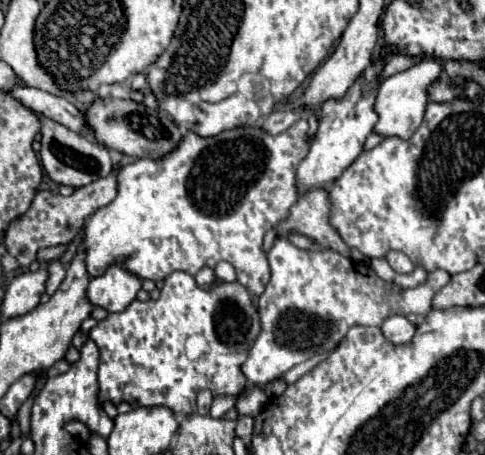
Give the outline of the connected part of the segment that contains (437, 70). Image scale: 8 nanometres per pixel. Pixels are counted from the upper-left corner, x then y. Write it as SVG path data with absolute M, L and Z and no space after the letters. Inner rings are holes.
M425 58L419 64L411 66L409 70L387 78L379 88L379 96L375 102L375 112L379 114L375 132L381 136L399 136L403 140L411 138L425 114L423 108L427 106L427 100L429 100L429 86L437 82L441 72L443 72L443 66L435 58Z

